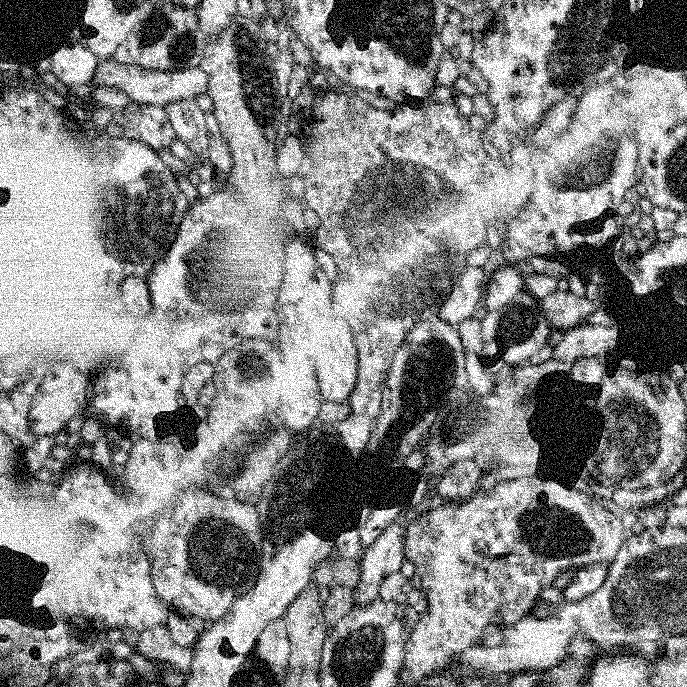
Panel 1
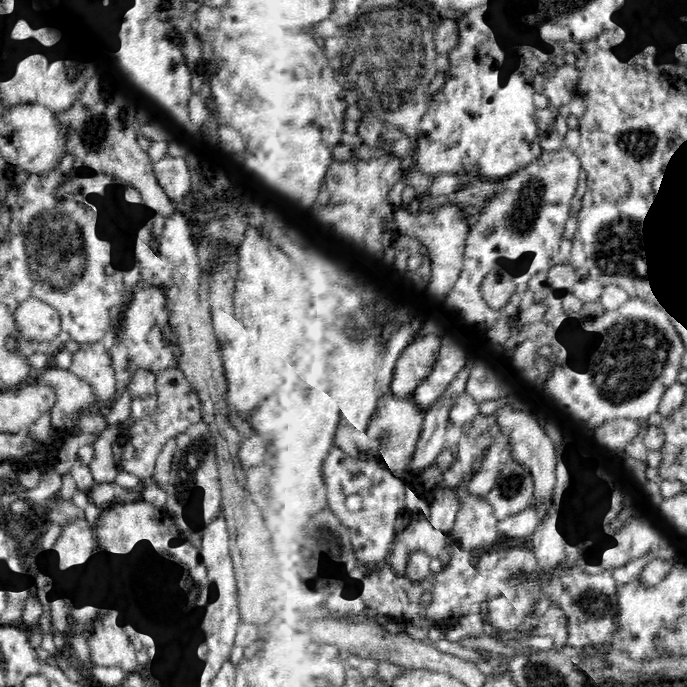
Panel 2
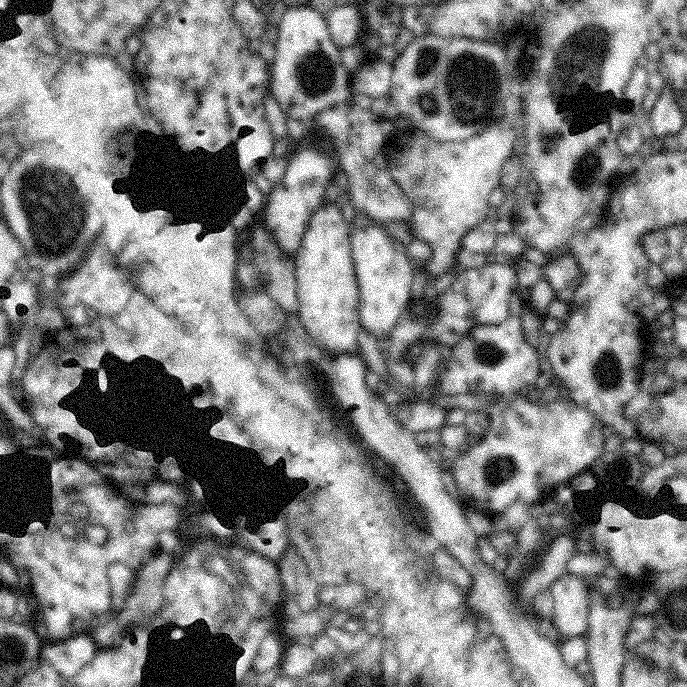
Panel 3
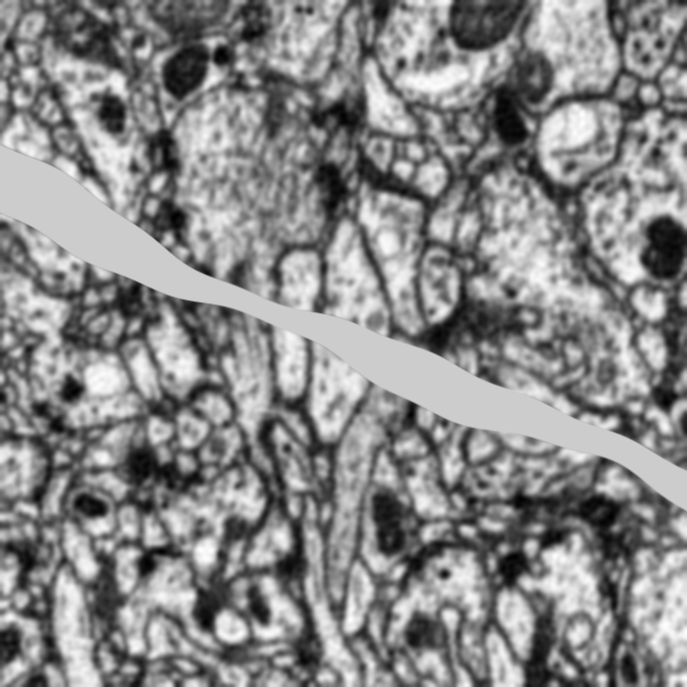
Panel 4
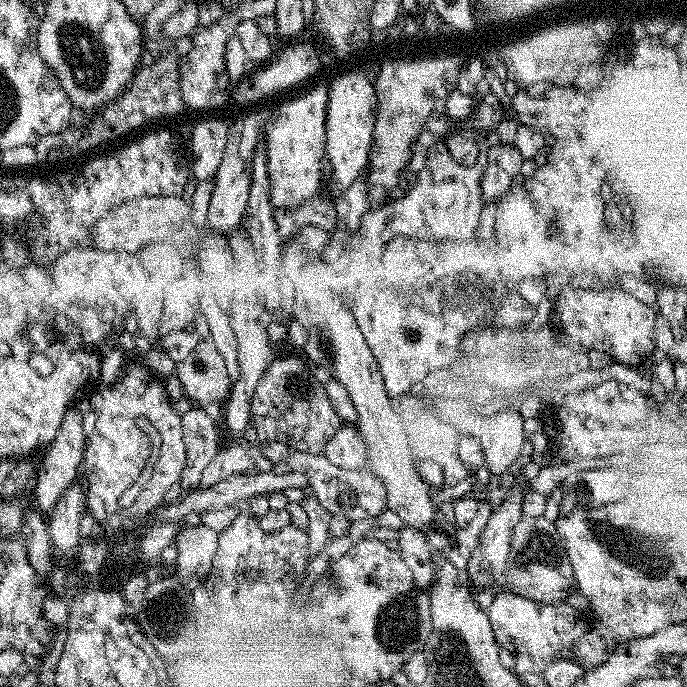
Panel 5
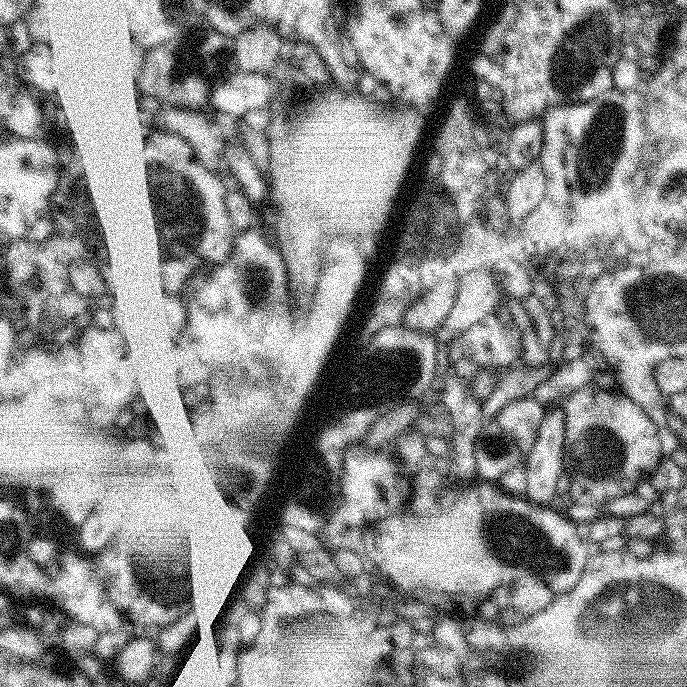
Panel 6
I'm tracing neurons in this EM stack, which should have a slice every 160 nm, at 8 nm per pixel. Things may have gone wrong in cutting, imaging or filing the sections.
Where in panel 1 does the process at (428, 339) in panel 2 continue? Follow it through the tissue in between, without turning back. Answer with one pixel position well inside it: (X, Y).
(462, 299)

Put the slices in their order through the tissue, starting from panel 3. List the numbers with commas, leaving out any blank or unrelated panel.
3, 5, 4, 2, 6, 1

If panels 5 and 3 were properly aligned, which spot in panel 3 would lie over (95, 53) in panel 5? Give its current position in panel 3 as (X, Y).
(65, 189)

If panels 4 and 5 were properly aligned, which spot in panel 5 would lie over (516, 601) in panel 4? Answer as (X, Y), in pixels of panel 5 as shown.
(71, 409)

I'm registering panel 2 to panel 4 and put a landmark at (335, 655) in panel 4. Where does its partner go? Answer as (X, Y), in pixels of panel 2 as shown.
(247, 604)

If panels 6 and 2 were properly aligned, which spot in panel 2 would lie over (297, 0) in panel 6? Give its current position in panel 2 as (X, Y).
(147, 78)

